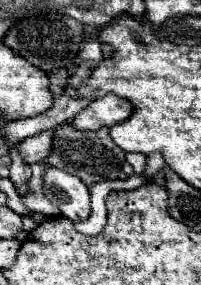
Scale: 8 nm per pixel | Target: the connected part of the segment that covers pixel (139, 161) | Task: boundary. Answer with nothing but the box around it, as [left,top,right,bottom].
[125,152,146,174]

